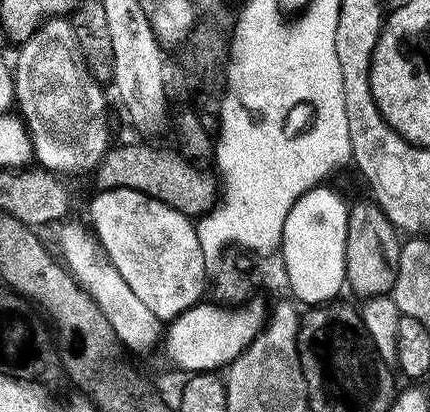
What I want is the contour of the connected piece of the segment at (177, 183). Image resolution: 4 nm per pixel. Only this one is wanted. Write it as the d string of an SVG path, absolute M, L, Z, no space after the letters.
M145 144L149 146L117 146L114 145L112 148L108 149L105 153L105 157L101 162L98 162L95 167L95 175L97 174L97 187L98 191L102 190L114 190L115 188L131 188L132 190L142 190L144 194L150 194L152 198L157 198L160 202L166 202L171 208L175 208L180 214L188 214L190 216L204 216L209 213L210 210L214 209L219 202L219 178L212 169L204 170L201 166L196 166L196 161L190 160L186 155L180 152L174 152L172 154L169 150L156 150L155 145Z

